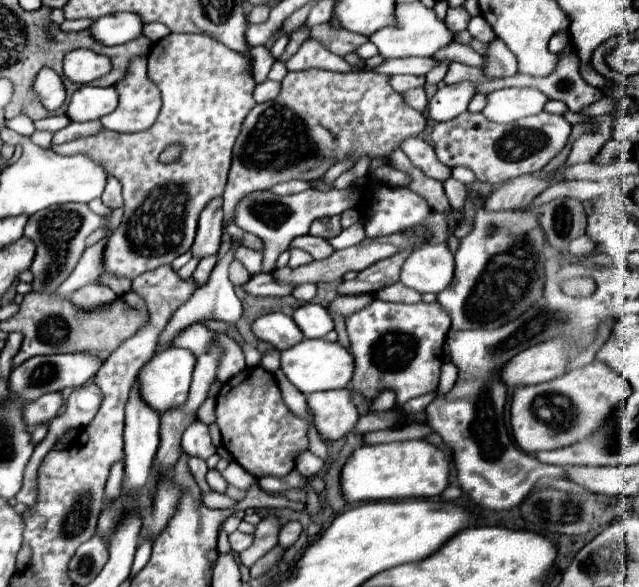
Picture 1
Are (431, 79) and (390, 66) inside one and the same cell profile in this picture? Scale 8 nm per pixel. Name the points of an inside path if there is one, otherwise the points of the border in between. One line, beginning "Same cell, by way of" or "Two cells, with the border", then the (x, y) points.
Two cells, with the border (426, 76), (436, 66), (437, 60)

